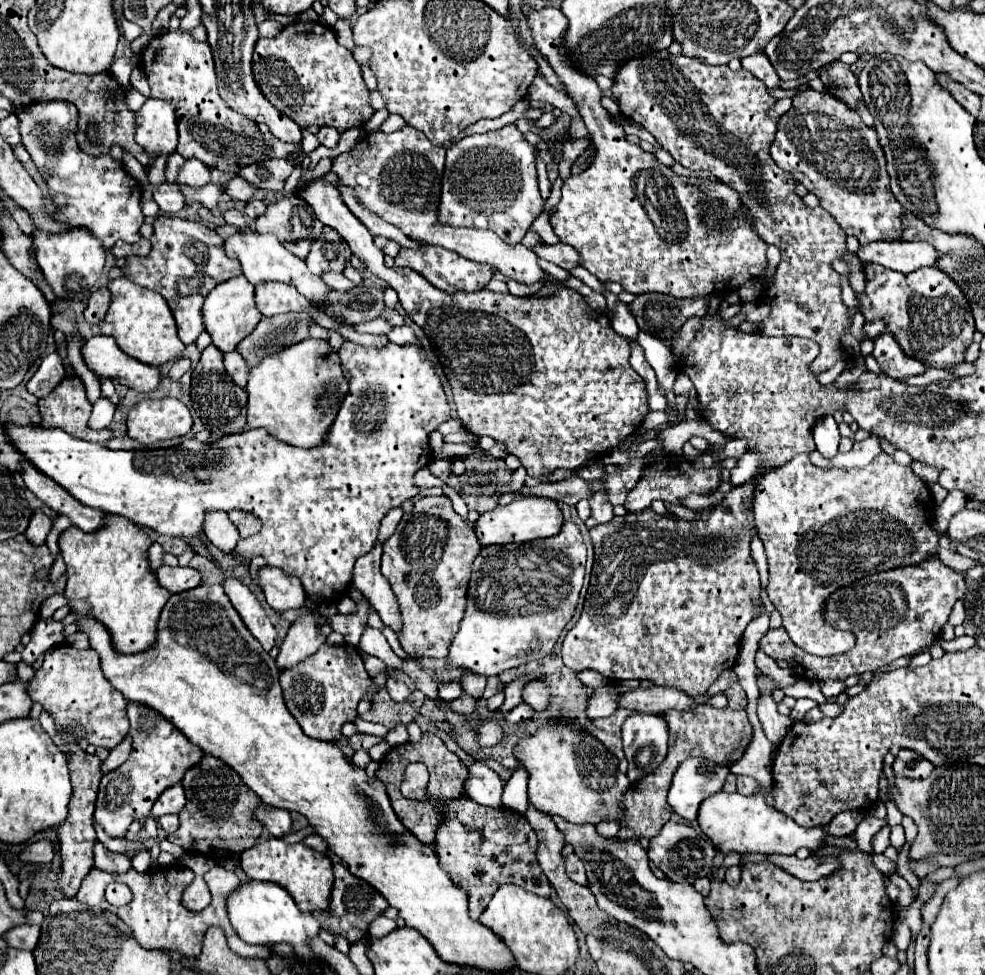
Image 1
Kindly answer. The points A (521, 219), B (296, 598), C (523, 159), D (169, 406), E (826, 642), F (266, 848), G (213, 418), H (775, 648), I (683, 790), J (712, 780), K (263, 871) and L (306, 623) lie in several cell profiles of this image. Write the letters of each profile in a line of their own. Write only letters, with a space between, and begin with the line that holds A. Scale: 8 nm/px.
A C
B
D
E
F K
G
H
I J
L

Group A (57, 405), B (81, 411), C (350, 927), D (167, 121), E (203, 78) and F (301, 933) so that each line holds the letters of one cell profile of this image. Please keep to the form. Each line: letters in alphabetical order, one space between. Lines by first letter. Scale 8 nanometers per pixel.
A B
C
D
E
F

